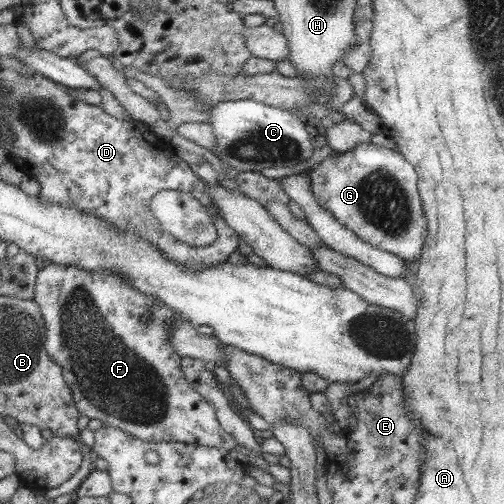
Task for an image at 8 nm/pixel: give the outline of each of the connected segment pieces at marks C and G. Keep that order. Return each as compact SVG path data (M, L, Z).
M251 99L223 101L205 110L209 117L203 123L213 132L217 148L215 152L233 170L259 172L273 166L293 166L305 162L311 156L309 136L303 130L303 124L288 110L271 108L271 105Z
M372 143L359 144L344 153L329 154L307 176L312 177L313 198L369 246L393 253L415 264L427 238L427 221L420 198L416 170L401 153Z

